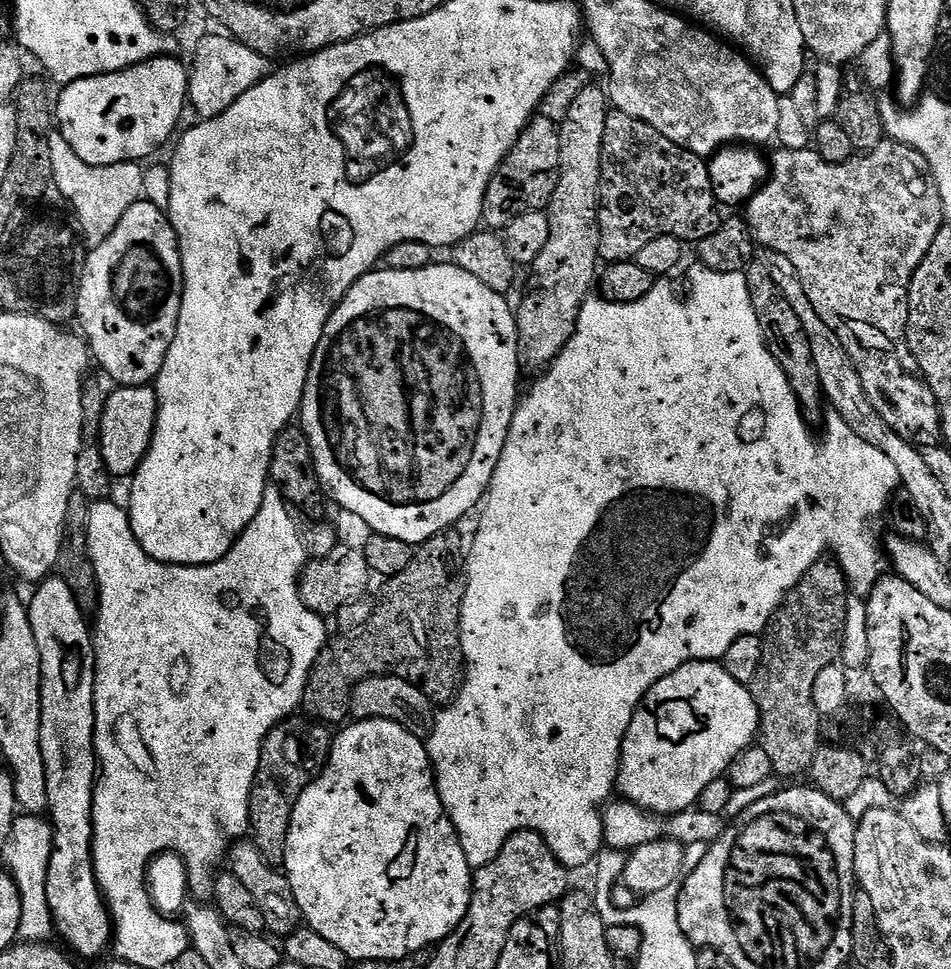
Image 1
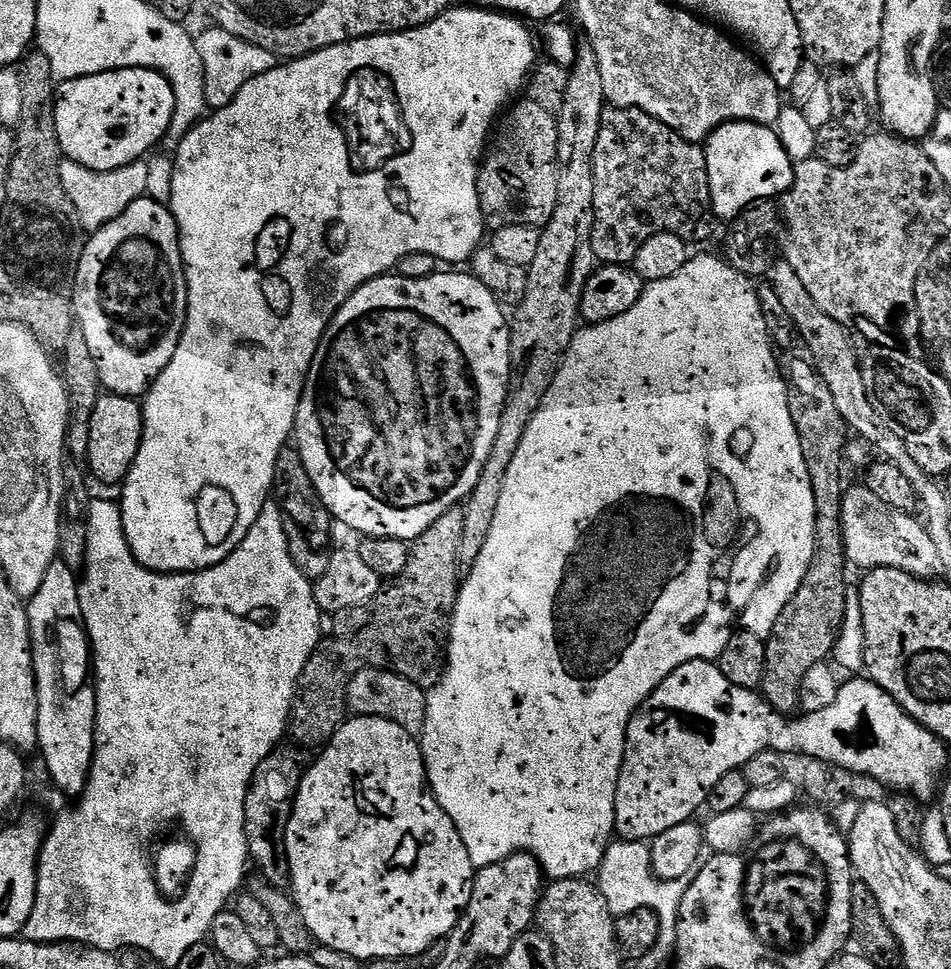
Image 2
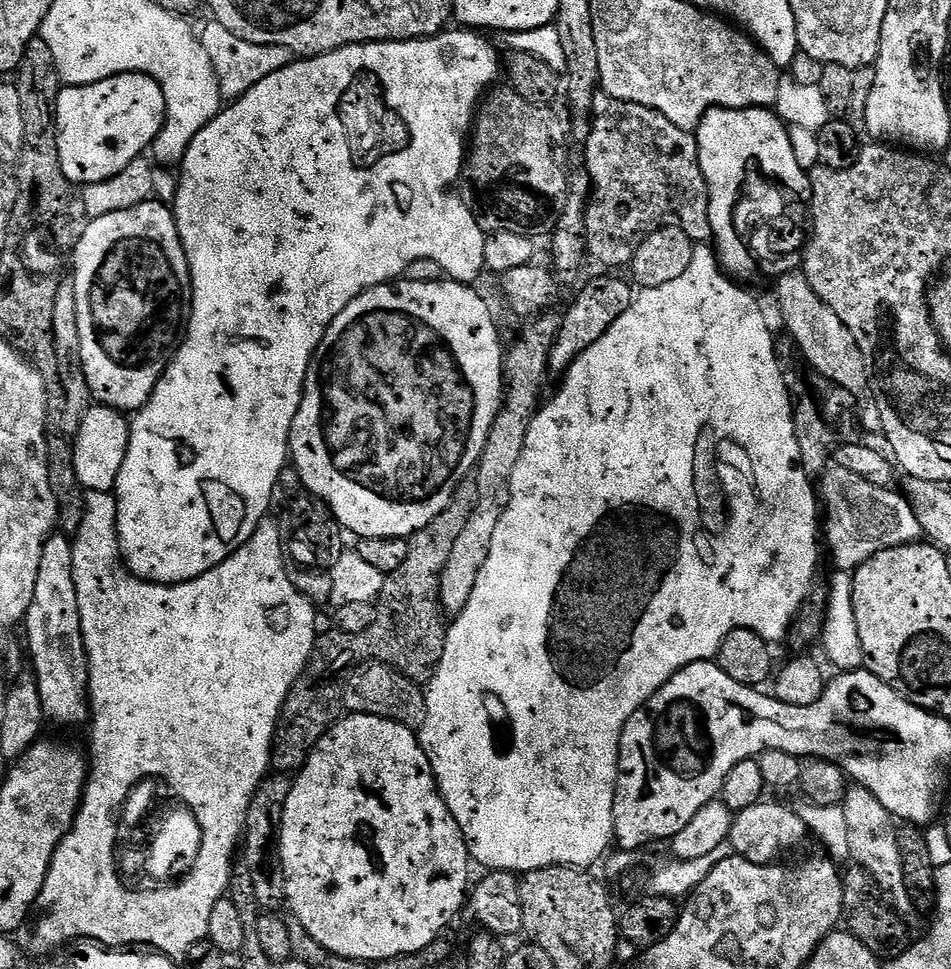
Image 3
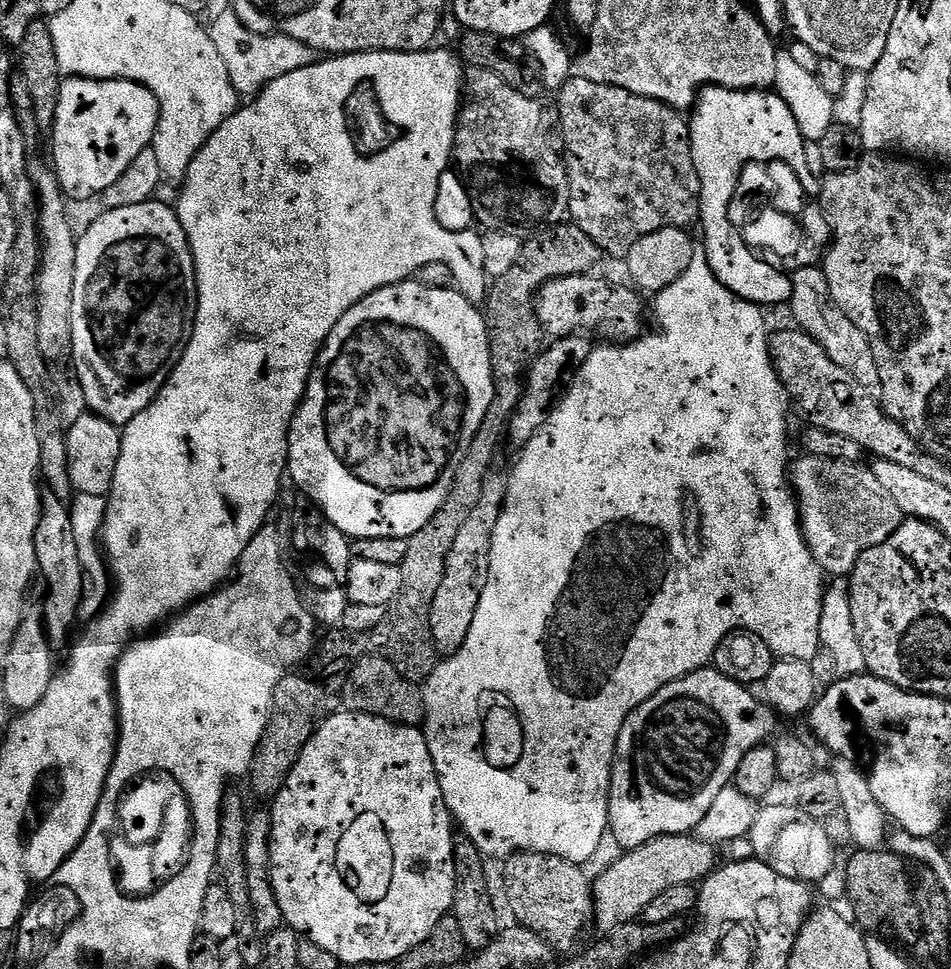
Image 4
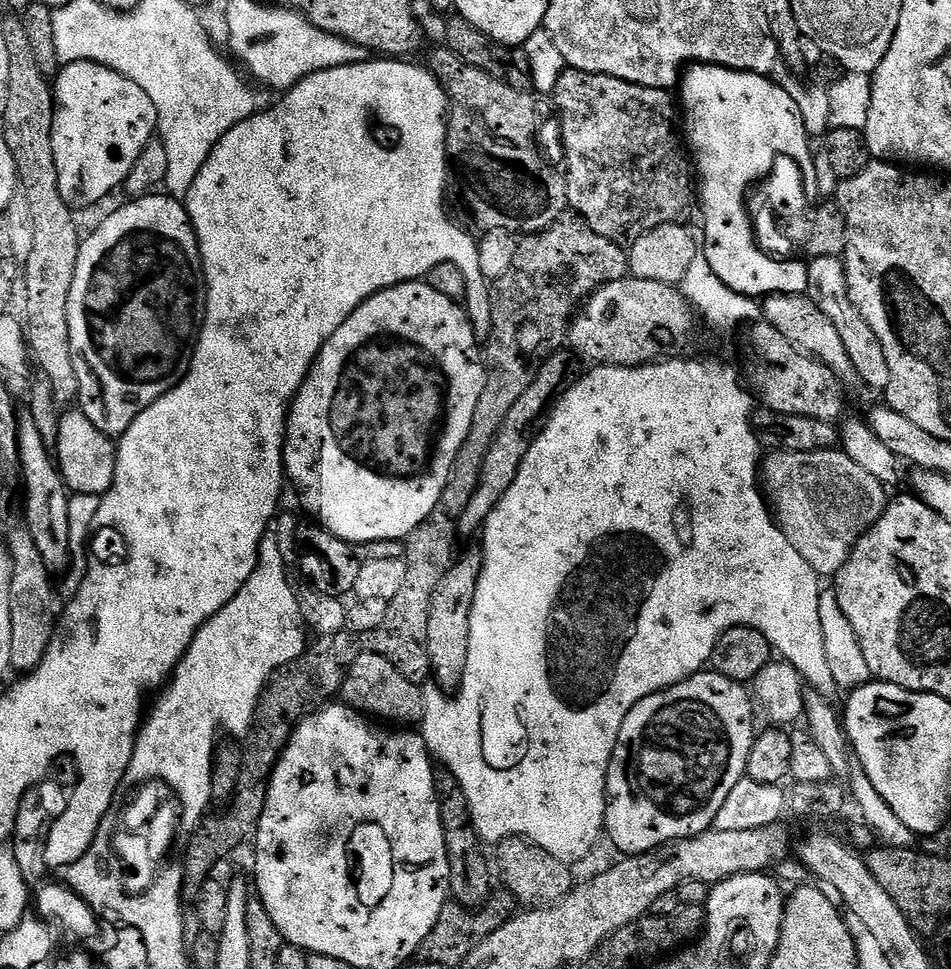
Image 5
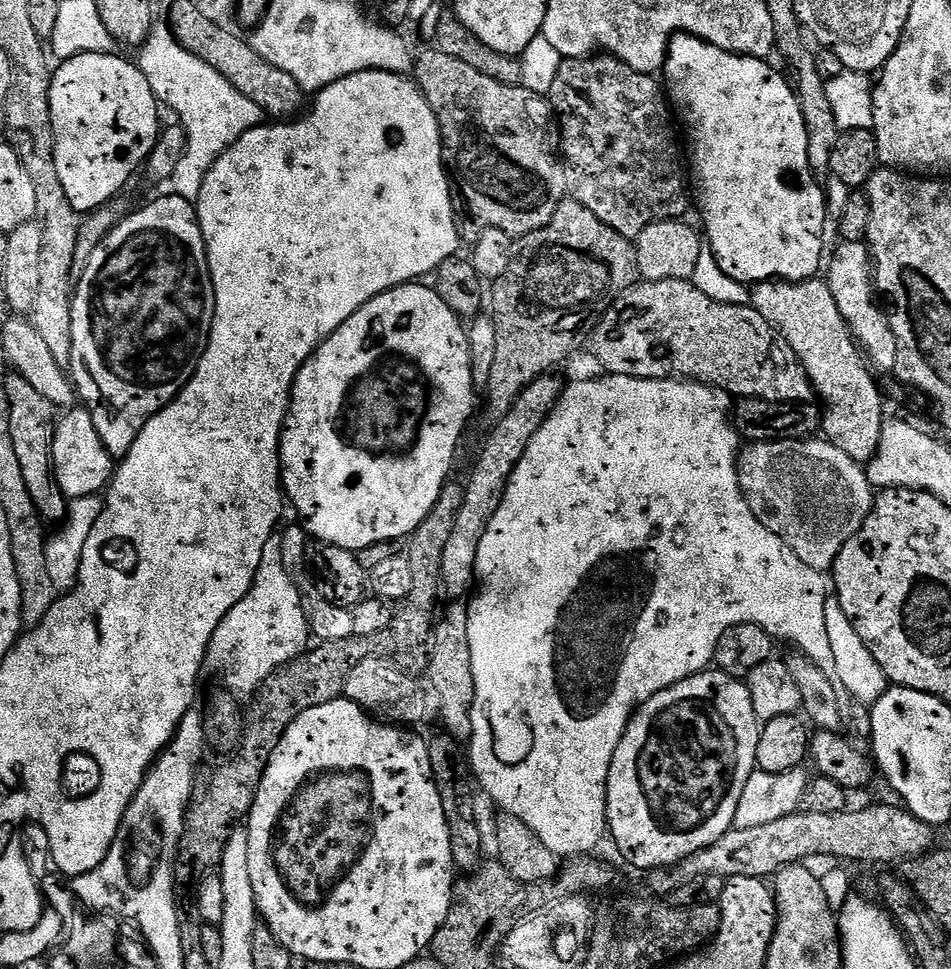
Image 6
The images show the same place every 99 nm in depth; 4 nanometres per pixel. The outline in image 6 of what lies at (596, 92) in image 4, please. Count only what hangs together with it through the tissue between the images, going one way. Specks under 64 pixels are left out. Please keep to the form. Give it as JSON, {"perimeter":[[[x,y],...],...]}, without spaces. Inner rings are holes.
{"perimeter":[[[593,54],[578,60],[565,59],[558,70],[557,77],[554,78],[553,88],[546,96],[550,101],[550,108],[555,119],[556,116],[560,119],[560,136],[564,139],[562,163],[568,179],[568,191],[571,199],[586,206],[586,210],[590,210],[590,214],[594,214],[594,218],[606,222],[606,226],[610,226],[610,230],[618,230],[618,234],[622,234],[631,241],[635,241],[636,237],[642,234],[642,230],[646,230],[646,226],[650,226],[654,222],[687,217],[688,200],[690,204],[690,184],[686,179],[686,160],[682,155],[682,144],[678,139],[678,128],[674,123],[673,109],[670,107],[670,101],[661,81],[655,75],[634,70],[630,66],[626,66],[626,62],[622,62],[618,57],[607,54]]]}

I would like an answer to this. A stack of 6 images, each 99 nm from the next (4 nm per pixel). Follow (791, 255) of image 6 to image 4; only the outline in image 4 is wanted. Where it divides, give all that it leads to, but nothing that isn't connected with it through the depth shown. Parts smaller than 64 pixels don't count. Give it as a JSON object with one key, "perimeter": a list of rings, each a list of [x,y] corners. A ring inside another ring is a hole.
{"perimeter":[[[709,86],[696,97],[695,105],[690,112],[690,127],[694,166],[698,170],[700,179],[698,228],[704,231],[702,246],[706,250],[710,270],[714,270],[718,282],[722,282],[722,286],[729,288],[738,298],[761,306],[787,305],[792,298],[791,275],[785,274],[775,263],[772,265],[759,260],[760,256],[753,249],[748,248],[741,229],[730,222],[730,204],[744,167],[750,163],[768,165],[773,157],[782,159],[787,166],[790,166],[790,170],[794,170],[808,198],[819,197],[821,181],[814,174],[810,174],[810,170],[806,170],[806,150],[804,149],[806,141],[798,130],[798,122],[794,122],[794,114],[790,114],[790,108],[786,106],[786,102],[772,90],[741,90]]]}

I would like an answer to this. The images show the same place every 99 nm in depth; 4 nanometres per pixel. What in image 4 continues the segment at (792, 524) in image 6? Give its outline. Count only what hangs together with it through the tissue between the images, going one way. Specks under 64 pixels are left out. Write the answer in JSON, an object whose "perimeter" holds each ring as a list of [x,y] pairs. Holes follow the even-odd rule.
{"perimeter":[[[801,455],[801,460],[793,459],[790,464],[790,483],[796,493],[796,503],[800,506],[800,526],[804,529],[804,541],[808,543],[810,554],[816,560],[821,572],[832,578],[847,578],[852,575],[854,566],[866,550],[874,546],[882,546],[894,530],[902,523],[902,514],[894,498],[886,494],[867,467],[860,468],[859,463],[851,464],[834,458],[818,458]]]}

